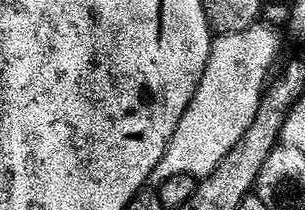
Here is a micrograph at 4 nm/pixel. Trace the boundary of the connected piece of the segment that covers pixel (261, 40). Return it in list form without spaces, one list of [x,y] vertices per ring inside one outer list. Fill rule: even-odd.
[[[258,23],[247,31],[221,35],[214,40],[203,79],[187,111],[183,111],[183,119],[179,119],[171,143],[163,159],[159,159],[159,167],[149,176],[150,186],[167,183],[171,175],[191,175],[198,179],[211,176],[231,147],[243,139],[243,131],[247,131],[251,119],[255,119],[257,102],[270,76],[269,68],[277,57],[277,37],[273,33],[276,32],[270,26]]]

